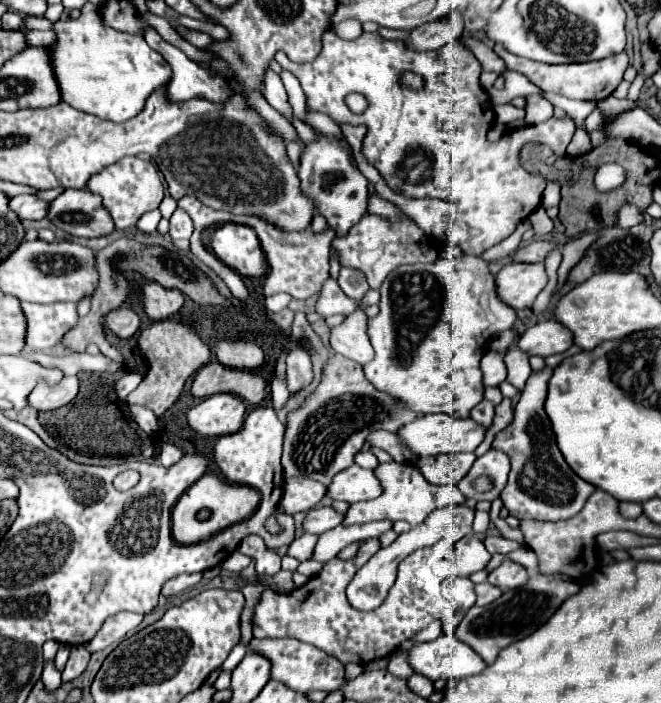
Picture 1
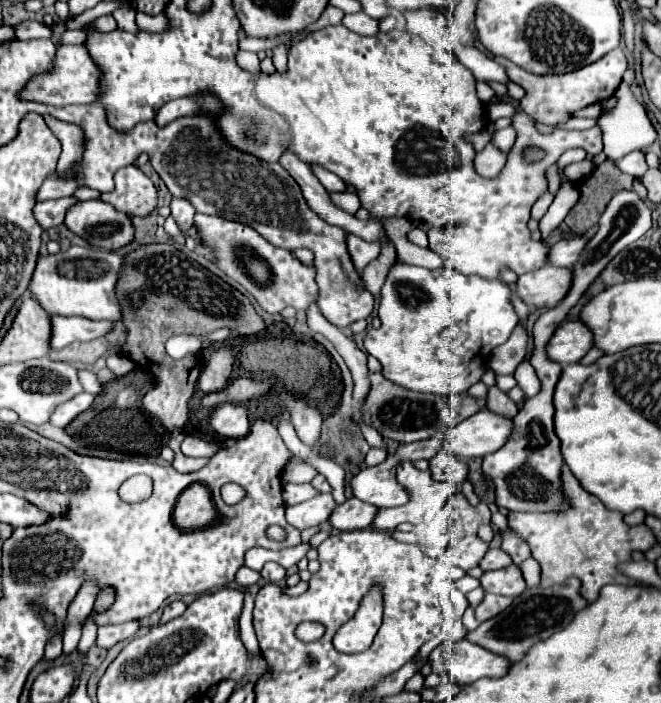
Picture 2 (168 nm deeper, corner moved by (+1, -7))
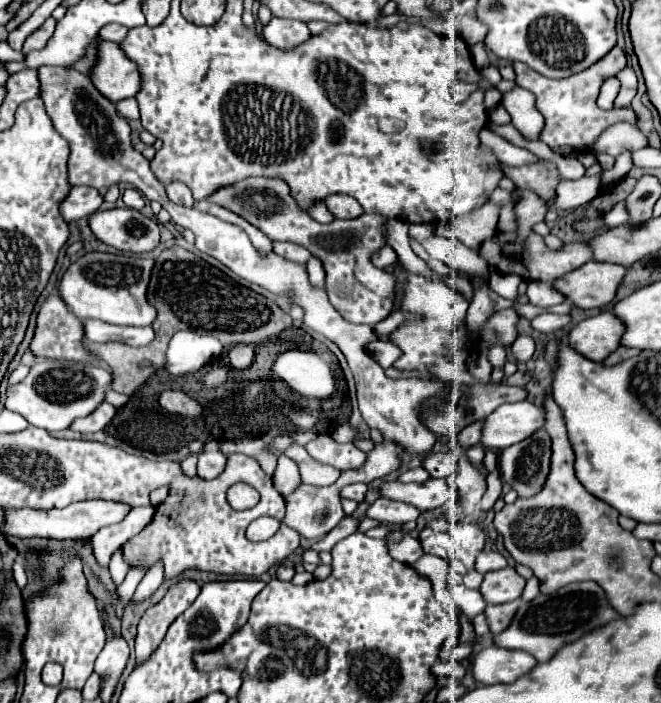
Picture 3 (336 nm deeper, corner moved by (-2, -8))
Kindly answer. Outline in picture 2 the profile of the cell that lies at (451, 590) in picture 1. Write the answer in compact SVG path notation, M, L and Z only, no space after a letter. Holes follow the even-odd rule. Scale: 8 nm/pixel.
M465 574L461 580L455 582L455 586L457 586L463 594L467 594L467 592L471 592L471 590L475 590L475 588L479 586L479 580L473 578L473 576L469 576L469 574Z

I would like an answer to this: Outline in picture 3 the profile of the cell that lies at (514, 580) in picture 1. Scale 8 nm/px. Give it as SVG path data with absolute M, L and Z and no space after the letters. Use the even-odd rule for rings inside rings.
M506 567L502 571L490 571L484 575L480 593L484 595L488 605L498 605L498 603L520 599L524 585L526 585L526 579L518 575L512 567Z

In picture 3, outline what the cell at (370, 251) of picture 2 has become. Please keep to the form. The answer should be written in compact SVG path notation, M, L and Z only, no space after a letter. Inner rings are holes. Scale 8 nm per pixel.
M382 247L378 249L372 259L370 259L376 267L386 267L386 265L392 265L396 261L396 253L390 249L390 247Z

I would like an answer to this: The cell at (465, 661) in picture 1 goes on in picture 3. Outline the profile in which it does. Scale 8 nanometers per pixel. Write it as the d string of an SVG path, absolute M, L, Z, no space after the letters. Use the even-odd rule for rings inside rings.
M488 647L472 655L470 663L472 677L486 685L486 683L510 683L522 677L522 673L528 673L536 661L534 657L528 657L524 651L508 651L500 647Z

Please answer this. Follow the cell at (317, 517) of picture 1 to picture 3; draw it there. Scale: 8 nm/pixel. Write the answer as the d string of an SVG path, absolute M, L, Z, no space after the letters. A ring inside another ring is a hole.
M376 499L368 509L366 517L380 521L382 525L388 527L400 527L412 519L418 519L420 511L414 509L412 505L400 503L400 501L386 501L386 499Z

